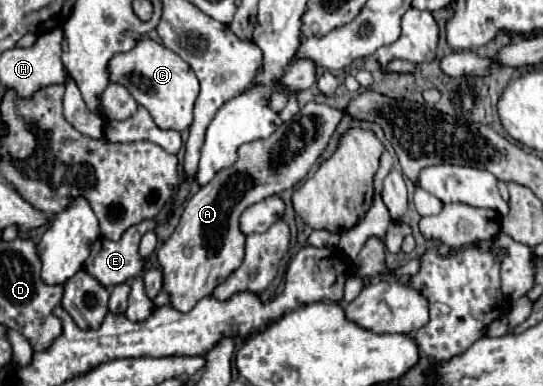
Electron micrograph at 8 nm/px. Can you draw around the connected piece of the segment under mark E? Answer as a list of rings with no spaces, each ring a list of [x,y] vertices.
[[[155,219],[141,221],[129,227],[119,241],[97,239],[91,247],[91,255],[85,261],[85,271],[93,275],[103,287],[115,287],[127,283],[135,275],[143,273],[143,259],[139,257],[141,237],[157,225]]]

